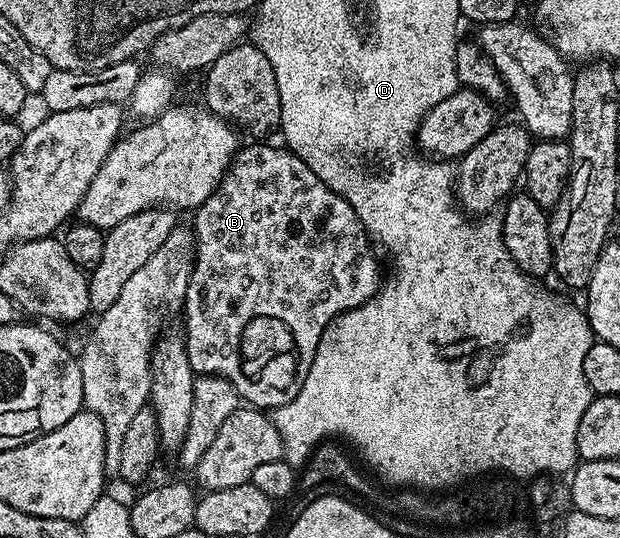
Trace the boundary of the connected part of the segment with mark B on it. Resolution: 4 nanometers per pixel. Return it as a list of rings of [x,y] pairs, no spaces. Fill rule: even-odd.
[[[250,142],[247,146],[239,147],[238,153],[234,155],[234,161],[230,164],[230,168],[224,174],[224,178],[218,183],[218,189],[213,192],[210,197],[205,200],[199,208],[193,209],[192,227],[194,230],[194,269],[192,270],[192,278],[190,279],[190,285],[186,291],[186,298],[184,301],[184,309],[186,308],[186,332],[184,331],[184,339],[186,342],[186,349],[188,350],[188,362],[192,362],[192,370],[198,376],[222,376],[228,382],[232,382],[232,386],[238,391],[239,397],[247,405],[253,406],[259,410],[273,410],[284,406],[288,402],[292,402],[292,398],[296,398],[296,394],[300,390],[300,386],[304,386],[304,378],[308,378],[308,370],[312,366],[312,362],[316,358],[316,350],[318,349],[318,343],[320,338],[324,334],[324,330],[333,322],[336,317],[342,312],[352,310],[356,306],[360,306],[364,302],[368,302],[376,295],[378,289],[381,288],[384,279],[384,268],[378,265],[379,253],[376,251],[375,245],[372,243],[370,235],[364,230],[364,226],[360,222],[360,218],[356,214],[356,210],[352,210],[352,206],[348,206],[348,202],[338,192],[332,191],[321,178],[305,164],[304,161],[296,155],[295,152],[290,151],[285,146],[279,146],[277,148],[274,144],[262,144],[266,142]]]

